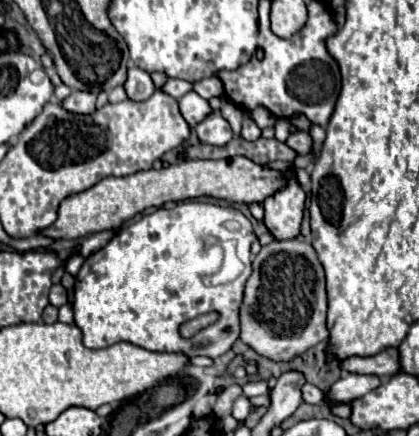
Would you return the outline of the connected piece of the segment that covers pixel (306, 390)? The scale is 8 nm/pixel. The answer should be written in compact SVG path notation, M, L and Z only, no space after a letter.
M304 384L302 386L302 400L308 404L328 404L326 402L326 394L322 390L318 390L312 384Z

